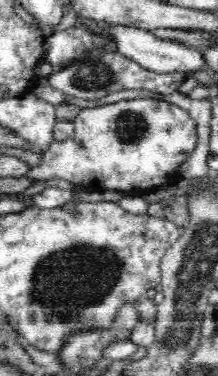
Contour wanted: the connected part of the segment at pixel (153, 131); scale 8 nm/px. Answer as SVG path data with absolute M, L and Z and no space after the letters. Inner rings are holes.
M139 97L93 108L83 108L72 122L75 130L73 139L51 144L41 153L40 163L30 167L25 176L32 180L58 177L84 187L87 192L103 193L109 189L121 192L131 191L131 189L149 191L158 186L175 184L183 179L177 175L175 169L193 153L197 145L197 126L189 113L175 104L153 97Z

